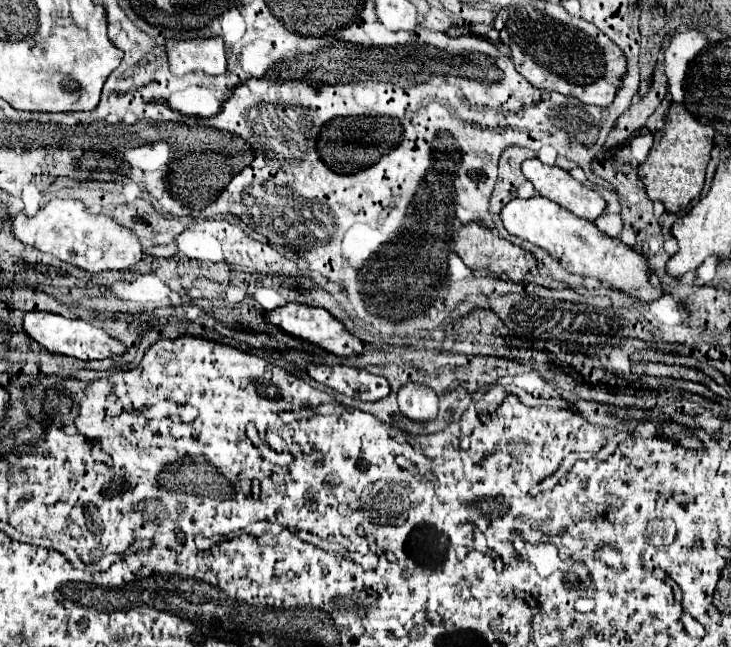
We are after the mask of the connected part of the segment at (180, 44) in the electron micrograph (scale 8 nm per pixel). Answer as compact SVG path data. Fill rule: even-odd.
M220 37L202 39L202 41L166 41L168 65L170 71L178 77L186 73L208 73L220 75L226 73L224 45Z

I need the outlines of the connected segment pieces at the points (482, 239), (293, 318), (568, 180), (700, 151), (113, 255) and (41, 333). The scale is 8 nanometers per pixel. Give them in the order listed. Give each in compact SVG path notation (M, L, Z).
M468 223L460 225L458 237L454 239L454 251L460 255L460 259L472 269L472 271L486 271L494 277L500 277L502 273L512 279L514 283L522 283L532 267L536 267L536 259L530 251L512 245L510 241L496 237L490 229L482 227L480 223Z
M284 303L276 309L270 309L270 311L264 311L264 319L268 323L272 323L274 327L282 329L286 335L290 337L296 337L296 339L302 339L306 343L312 343L316 347L322 347L324 351L336 355L336 357L352 357L354 353L360 353L364 349L362 341L352 337L344 325L334 319L326 309L322 307L312 307L312 305L302 305L302 303Z
M526 159L522 163L522 173L534 185L538 195L548 197L582 219L594 221L604 213L606 201L596 191L572 179L572 175L558 165L544 165L538 159Z
M672 105L660 135L656 135L652 151L646 161L638 167L640 181L646 187L646 193L652 201L660 201L668 213L680 213L690 205L694 197L700 195L704 187L704 173L710 161L714 131L700 125L682 105Z
M52 199L30 219L24 217L24 213L18 213L12 221L12 235L24 245L50 253L92 275L102 271L128 271L142 259L140 241L130 229L120 227L106 215L86 213L86 207L74 199Z
M36 309L36 311L26 313L22 319L22 329L30 339L34 339L46 351L58 353L58 355L68 355L68 357L82 359L82 361L120 357L128 351L128 347L124 343L110 337L106 331L92 327L90 323L84 323L82 319L66 319L66 317L62 317L58 313L50 313L50 311Z

